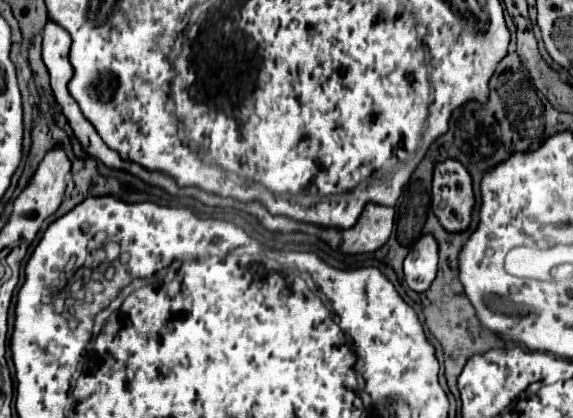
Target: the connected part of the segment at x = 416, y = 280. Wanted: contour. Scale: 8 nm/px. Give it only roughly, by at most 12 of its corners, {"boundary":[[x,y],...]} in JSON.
{"boundary":[[434,235],[414,241],[404,259],[404,279],[422,293],[436,277]]}

